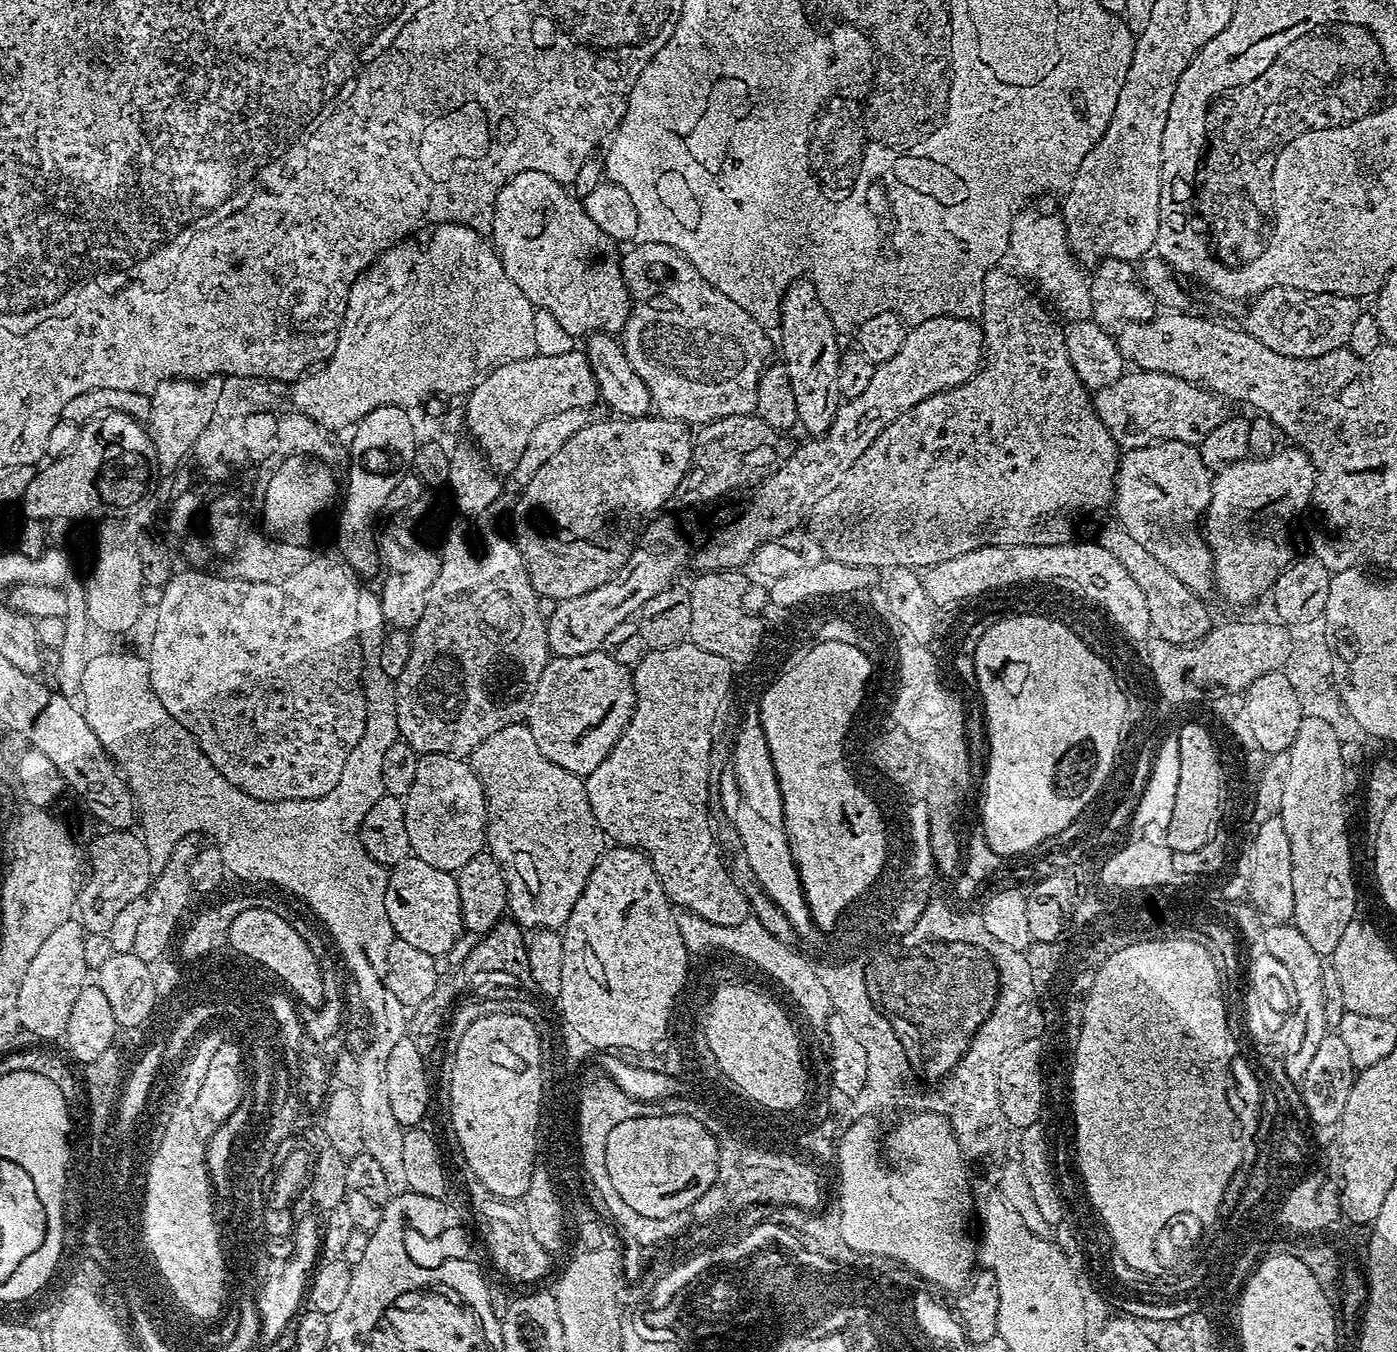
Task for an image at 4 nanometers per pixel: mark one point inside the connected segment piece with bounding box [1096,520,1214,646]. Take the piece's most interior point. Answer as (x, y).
(1178, 615)

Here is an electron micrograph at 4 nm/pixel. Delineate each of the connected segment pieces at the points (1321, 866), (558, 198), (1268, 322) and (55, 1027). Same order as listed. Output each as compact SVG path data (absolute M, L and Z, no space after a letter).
M1305 716L1304 721L1298 726L1298 734L1294 738L1292 747L1288 749L1290 754L1290 774L1286 774L1286 782L1284 789L1278 794L1280 800L1280 811L1278 817L1285 827L1286 834L1290 842L1290 858L1292 860L1292 878L1293 878L1293 912L1291 919L1294 921L1296 928L1302 930L1302 934L1308 941L1310 946L1314 946L1314 950L1318 950L1321 958L1331 957L1332 952L1338 946L1338 941L1342 939L1342 933L1345 932L1346 926L1350 926L1350 922L1357 915L1356 912L1356 880L1352 877L1352 852L1348 849L1348 820L1344 817L1344 803L1346 797L1343 792L1343 764L1342 757L1339 753L1342 743L1342 737L1339 736L1337 725L1326 722L1317 716Z
M526 170L522 174L514 174L514 178L510 178L501 186L500 193L496 196L496 205L492 211L490 240L500 256L500 261L510 278L510 282L514 282L514 286L518 286L518 290L522 290L522 294L526 294L526 298L533 308L541 312L554 314L554 318L558 320L562 330L566 330L573 338L580 338L580 336L584 338L594 332L623 333L624 324L628 320L630 297L624 275L620 269L621 249L618 247L617 242L608 237L605 231L590 218L590 215L584 209L583 203L576 199L565 185L559 184L554 178L550 178L550 174L542 174L538 170Z
M1267 288L1249 304L1252 305L1244 316L1243 331L1258 338L1262 346L1270 346L1270 350L1290 358L1318 358L1322 354L1330 354L1334 350L1345 347L1354 322L1362 311L1361 301L1357 297L1339 296L1333 292L1303 292L1297 288Z
M65 922L49 934L26 966L18 984L16 1013L23 1031L40 1040L59 1041L66 1030L66 1018L78 990L85 983L82 932L75 923Z

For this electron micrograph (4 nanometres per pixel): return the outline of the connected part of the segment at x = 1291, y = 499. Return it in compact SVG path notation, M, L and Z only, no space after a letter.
M1287 446L1281 452L1272 452L1269 456L1260 456L1257 460L1253 458L1245 458L1236 460L1232 464L1225 464L1223 468L1219 469L1211 477L1210 480L1210 495L1206 500L1206 508L1208 504L1208 528L1206 524L1206 539L1208 548L1212 551L1212 574L1214 577L1214 588L1220 596L1228 604L1252 604L1260 595L1271 593L1273 584L1277 578L1283 574L1284 569L1288 567L1293 561L1297 559L1298 553L1296 548L1292 545L1292 523L1296 520L1296 515L1299 514L1303 508L1307 509L1310 504L1310 497L1312 495L1312 487L1316 484L1316 467L1313 466L1311 458L1307 456L1301 448L1295 446Z

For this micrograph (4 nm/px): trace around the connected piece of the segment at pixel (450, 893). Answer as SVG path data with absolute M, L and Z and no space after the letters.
M410 854L391 865L384 905L393 933L399 939L410 942L410 946L426 950L426 954L431 956L443 957L443 952L450 951L456 939L462 936L464 923L460 917L455 875L438 870L438 866L430 866L430 862L422 862L422 858L417 856Z

